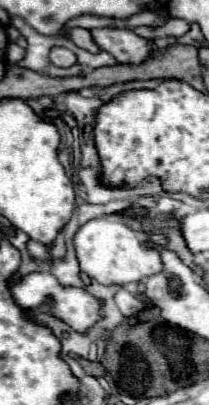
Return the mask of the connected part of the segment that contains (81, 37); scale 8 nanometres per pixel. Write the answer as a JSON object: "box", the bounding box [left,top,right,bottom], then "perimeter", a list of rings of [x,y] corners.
{"box":[68,28,100,52],"perimeter":[[[72,28],[72,30],[68,32],[68,36],[70,36],[70,40],[72,40],[76,46],[80,46],[80,48],[84,48],[84,50],[90,50],[90,52],[100,52],[100,48],[92,42],[92,36],[90,36],[88,30],[84,30],[84,28]]]}

